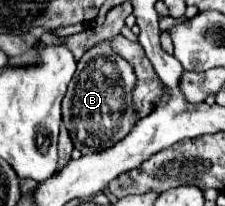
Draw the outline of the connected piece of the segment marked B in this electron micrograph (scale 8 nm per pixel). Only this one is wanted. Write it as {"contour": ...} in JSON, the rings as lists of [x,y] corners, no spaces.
{"contour":[[[101,42],[93,46],[77,64],[77,72],[67,88],[67,98],[63,100],[63,124],[73,140],[73,146],[81,150],[81,154],[103,150],[123,140],[137,112],[133,108],[131,92],[135,86],[135,72],[121,56],[117,56],[109,42]]]}

